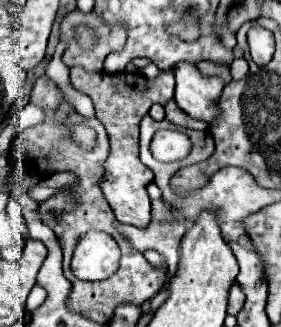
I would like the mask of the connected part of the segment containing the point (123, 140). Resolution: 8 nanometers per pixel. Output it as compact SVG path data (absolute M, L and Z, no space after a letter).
M70 68L70 82L76 90L92 98L98 120L106 126L110 136L110 156L106 160L106 174L100 188L110 202L116 218L136 228L148 228L150 224L150 198L146 186L154 180L154 174L138 158L138 124L152 104L166 104L174 96L174 74L162 72L156 80L148 80L142 74L88 74L82 68Z

